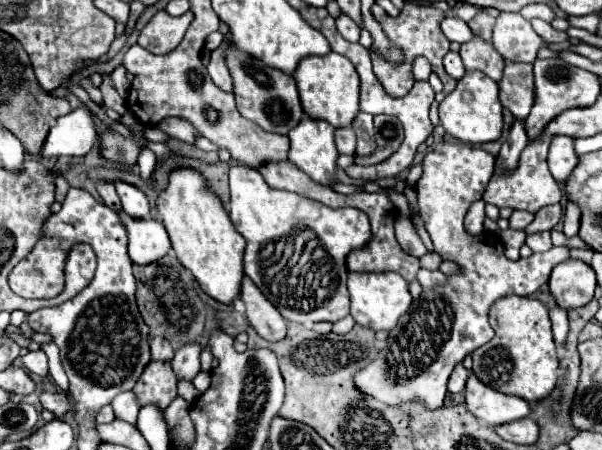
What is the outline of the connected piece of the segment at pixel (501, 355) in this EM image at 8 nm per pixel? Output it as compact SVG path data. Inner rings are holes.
M499 297L491 309L489 309L489 323L495 331L495 337L485 343L483 347L473 351L473 373L489 387L507 393L507 395L517 395L525 401L539 401L545 399L557 383L557 369L559 369L559 361L557 361L557 353L555 353L555 343L553 343L553 335L551 335L551 327L549 327L549 313L547 307L531 297Z

